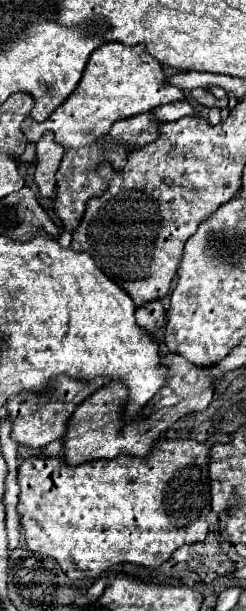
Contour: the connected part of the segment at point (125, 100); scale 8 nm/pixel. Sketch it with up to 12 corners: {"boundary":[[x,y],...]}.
{"boundary":[[105,42],[43,122],[65,148],[89,146],[117,120],[185,100],[143,44]]}

